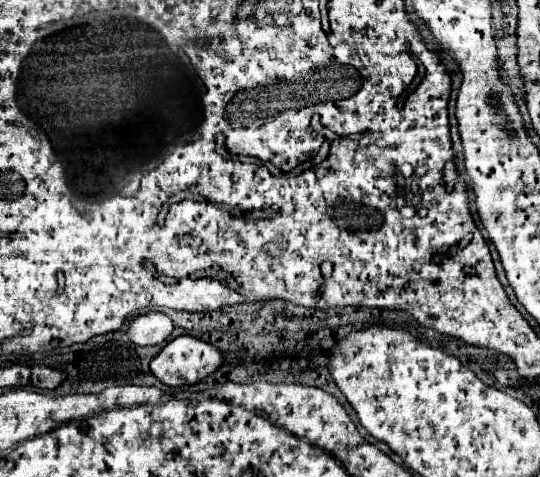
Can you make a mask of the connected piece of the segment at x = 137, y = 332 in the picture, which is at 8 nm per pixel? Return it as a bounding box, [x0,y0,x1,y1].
[128,311,174,345]

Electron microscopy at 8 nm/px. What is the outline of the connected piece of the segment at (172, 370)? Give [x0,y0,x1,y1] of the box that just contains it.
[150,335,222,385]

